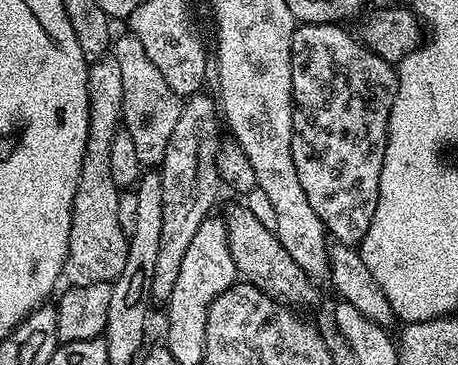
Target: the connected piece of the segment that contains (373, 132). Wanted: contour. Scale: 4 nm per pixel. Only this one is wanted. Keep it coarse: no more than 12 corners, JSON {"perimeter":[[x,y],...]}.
{"perimeter":[[344,26],[292,37],[292,155],[340,244],[380,193],[398,70]]}

